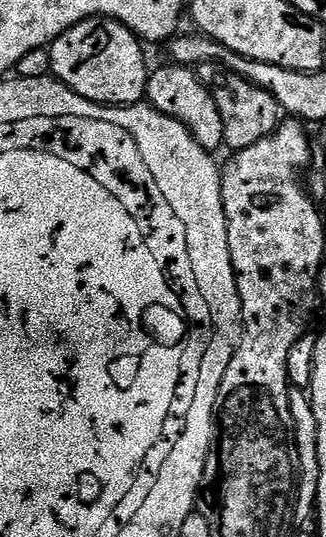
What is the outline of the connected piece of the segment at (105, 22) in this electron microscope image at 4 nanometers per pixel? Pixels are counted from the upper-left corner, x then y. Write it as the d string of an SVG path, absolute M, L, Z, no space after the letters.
M86 19L57 37L49 47L51 75L94 103L129 107L144 102L147 94L147 55L139 36L115 19Z

